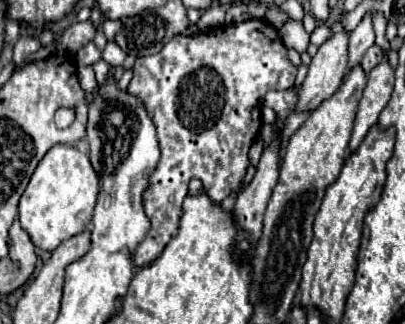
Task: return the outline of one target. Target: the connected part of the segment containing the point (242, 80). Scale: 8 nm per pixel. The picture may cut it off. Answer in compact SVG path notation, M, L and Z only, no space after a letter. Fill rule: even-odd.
M253 18L234 25L234 29L218 27L206 33L196 33L194 37L174 35L174 39L170 39L160 53L148 55L146 59L136 59L132 73L128 93L146 107L150 119L154 121L162 149L162 157L156 171L150 173L148 187L142 197L144 213L150 219L150 231L132 255L134 267L146 267L156 261L168 241L176 237L182 217L182 203L188 195L188 183L192 179L200 179L204 183L204 191L214 203L222 203L226 197L238 191L246 169L250 167L248 149L262 127L258 103L268 91L290 89L296 79L296 67L288 61L286 47L276 28L262 19Z

